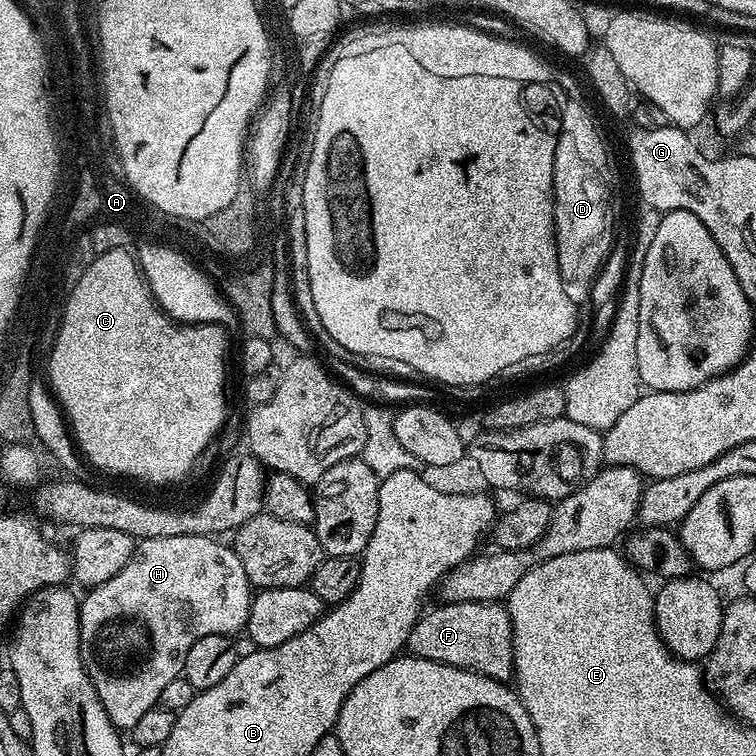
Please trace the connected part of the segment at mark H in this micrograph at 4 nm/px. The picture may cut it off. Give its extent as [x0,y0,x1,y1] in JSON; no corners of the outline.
[80,536,254,730]

